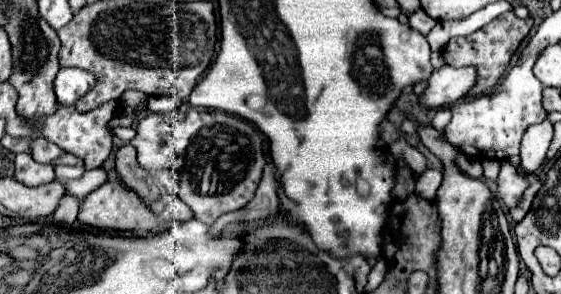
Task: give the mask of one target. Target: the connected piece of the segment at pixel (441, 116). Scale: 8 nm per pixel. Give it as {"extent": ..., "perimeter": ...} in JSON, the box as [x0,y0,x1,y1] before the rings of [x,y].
{"extent":[432,108,452,140],"perimeter":[[[441,108],[437,111],[432,121],[432,126],[441,133],[441,136],[444,140],[446,140],[446,137],[443,132],[443,127],[445,127],[450,122],[451,117],[452,114],[450,109]]]}

